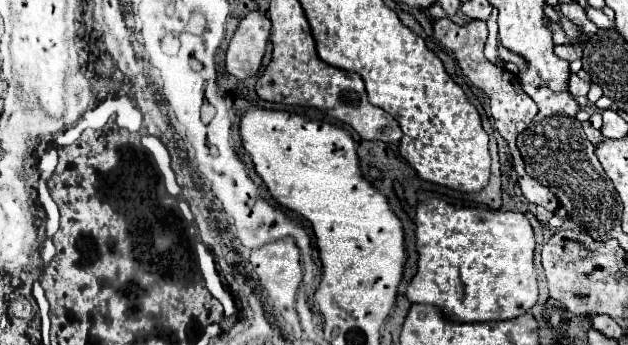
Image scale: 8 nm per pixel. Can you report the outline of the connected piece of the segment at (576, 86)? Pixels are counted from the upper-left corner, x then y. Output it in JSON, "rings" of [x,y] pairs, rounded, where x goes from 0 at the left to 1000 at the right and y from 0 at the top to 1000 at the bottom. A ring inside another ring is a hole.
{"rings":[[[906,220],[906,272],[912,284],[922,284],[922,278],[935,278],[938,267],[938,238],[925,232],[922,220]]]}

